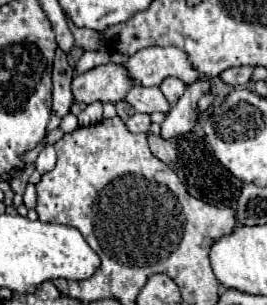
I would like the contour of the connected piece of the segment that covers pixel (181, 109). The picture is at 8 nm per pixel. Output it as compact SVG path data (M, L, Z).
M203 79L187 87L187 91L179 97L177 105L167 113L165 121L161 123L163 139L169 141L191 133L191 129L197 125L197 101L201 95L207 93L207 89L209 89L209 81Z

